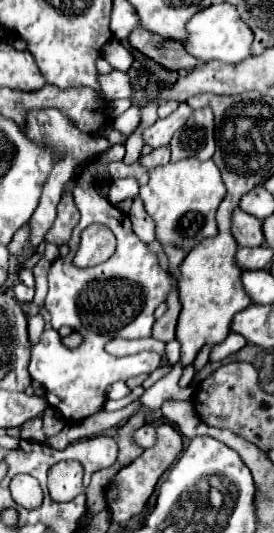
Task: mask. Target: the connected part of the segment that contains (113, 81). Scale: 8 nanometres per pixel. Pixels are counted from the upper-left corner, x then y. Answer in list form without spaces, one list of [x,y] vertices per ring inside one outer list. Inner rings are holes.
[[[110,72],[110,74],[100,74],[98,76],[98,84],[102,90],[102,96],[106,100],[118,100],[118,98],[130,98],[134,104],[144,106],[146,104],[146,96],[142,92],[138,92],[138,86],[130,84],[130,78],[126,72]]]

